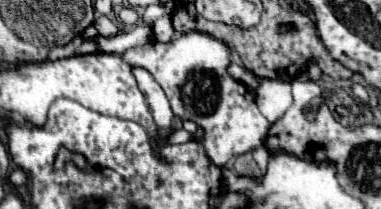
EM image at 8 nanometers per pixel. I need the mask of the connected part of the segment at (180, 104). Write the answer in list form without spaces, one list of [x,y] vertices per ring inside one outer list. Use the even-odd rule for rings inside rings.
[[[187,32],[167,44],[147,42],[123,54],[123,60],[131,66],[141,66],[155,76],[177,118],[191,120],[203,128],[203,148],[207,148],[209,160],[217,166],[225,166],[229,158],[263,146],[271,126],[259,112],[253,90],[229,76],[229,58],[227,42],[205,32]]]

